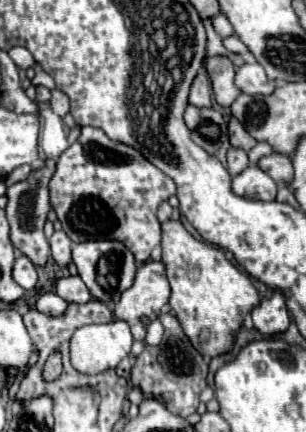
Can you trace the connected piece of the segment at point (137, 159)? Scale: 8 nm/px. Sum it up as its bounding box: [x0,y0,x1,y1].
[50,126,176,262]

